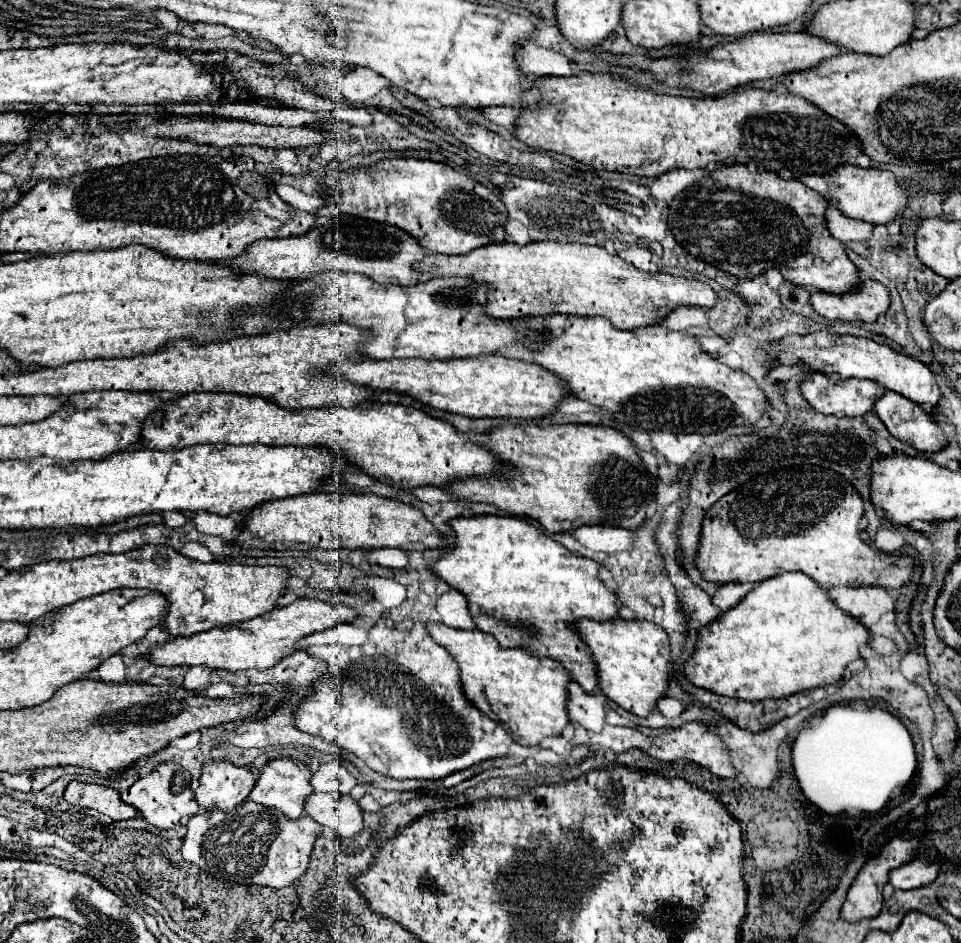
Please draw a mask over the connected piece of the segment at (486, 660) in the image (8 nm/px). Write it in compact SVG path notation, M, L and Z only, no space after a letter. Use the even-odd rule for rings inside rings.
M430 624L428 630L460 664L468 700L478 704L480 710L486 710L484 700L488 700L492 716L510 730L518 744L538 746L544 738L560 736L570 724L566 702L572 674L560 662L532 656L524 648L500 648L490 634L480 630L456 630L446 624Z

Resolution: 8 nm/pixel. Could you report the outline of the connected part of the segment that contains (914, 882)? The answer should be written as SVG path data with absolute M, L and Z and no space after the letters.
M914 860L914 862L900 866L898 870L892 870L890 884L894 886L894 890L914 890L914 888L928 886L930 882L936 880L936 876L938 876L936 864L928 864L924 860Z

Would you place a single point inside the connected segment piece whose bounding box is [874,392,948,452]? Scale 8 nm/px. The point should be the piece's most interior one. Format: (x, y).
(906, 420)

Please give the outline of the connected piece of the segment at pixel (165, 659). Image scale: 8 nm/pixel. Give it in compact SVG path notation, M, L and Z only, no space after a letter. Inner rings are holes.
M300 598L294 604L276 608L264 616L256 616L254 620L230 624L222 628L212 628L208 632L200 632L188 638L174 638L160 648L150 650L150 660L154 664L204 664L210 668L224 670L246 670L246 668L270 668L282 658L296 652L296 642L304 640L308 634L328 630L340 622L352 622L356 618L356 610L342 604L330 604L322 600Z

